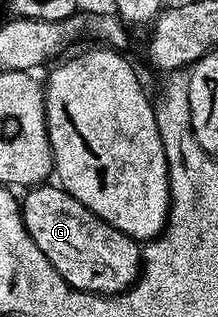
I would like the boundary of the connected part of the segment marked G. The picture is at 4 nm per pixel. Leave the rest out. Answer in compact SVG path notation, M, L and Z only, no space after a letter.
M44 182L32 187L21 200L25 230L29 230L29 238L37 242L37 250L41 250L41 254L45 254L49 262L53 262L53 270L57 270L57 274L61 274L61 278L65 278L65 282L69 282L71 288L91 292L95 296L117 296L120 292L126 292L128 288L133 287L143 267L140 241L109 226L109 222L97 218L97 214L93 214L89 206L77 202L73 194L69 194L61 186L52 184Z

